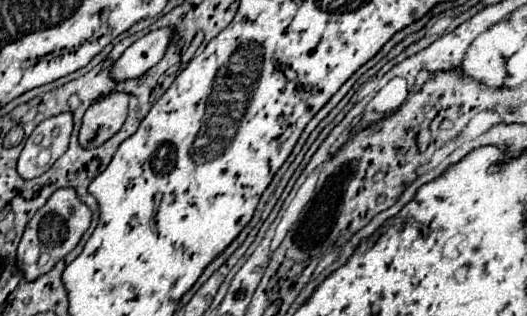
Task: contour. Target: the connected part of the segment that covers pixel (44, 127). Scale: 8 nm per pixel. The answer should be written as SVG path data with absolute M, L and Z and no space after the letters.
M64 112L40 122L28 136L18 158L18 174L36 178L44 174L68 148L72 134L72 114Z

